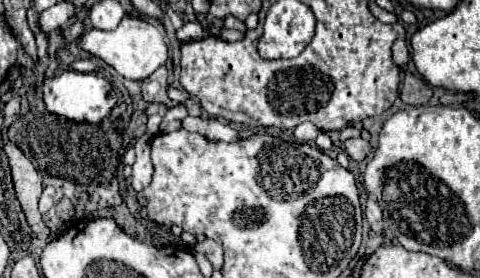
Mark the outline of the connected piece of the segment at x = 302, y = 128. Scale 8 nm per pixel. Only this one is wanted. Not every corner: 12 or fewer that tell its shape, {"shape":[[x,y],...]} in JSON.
{"shape":[[311,122],[295,128],[297,142],[311,142],[317,138],[319,128]]}

